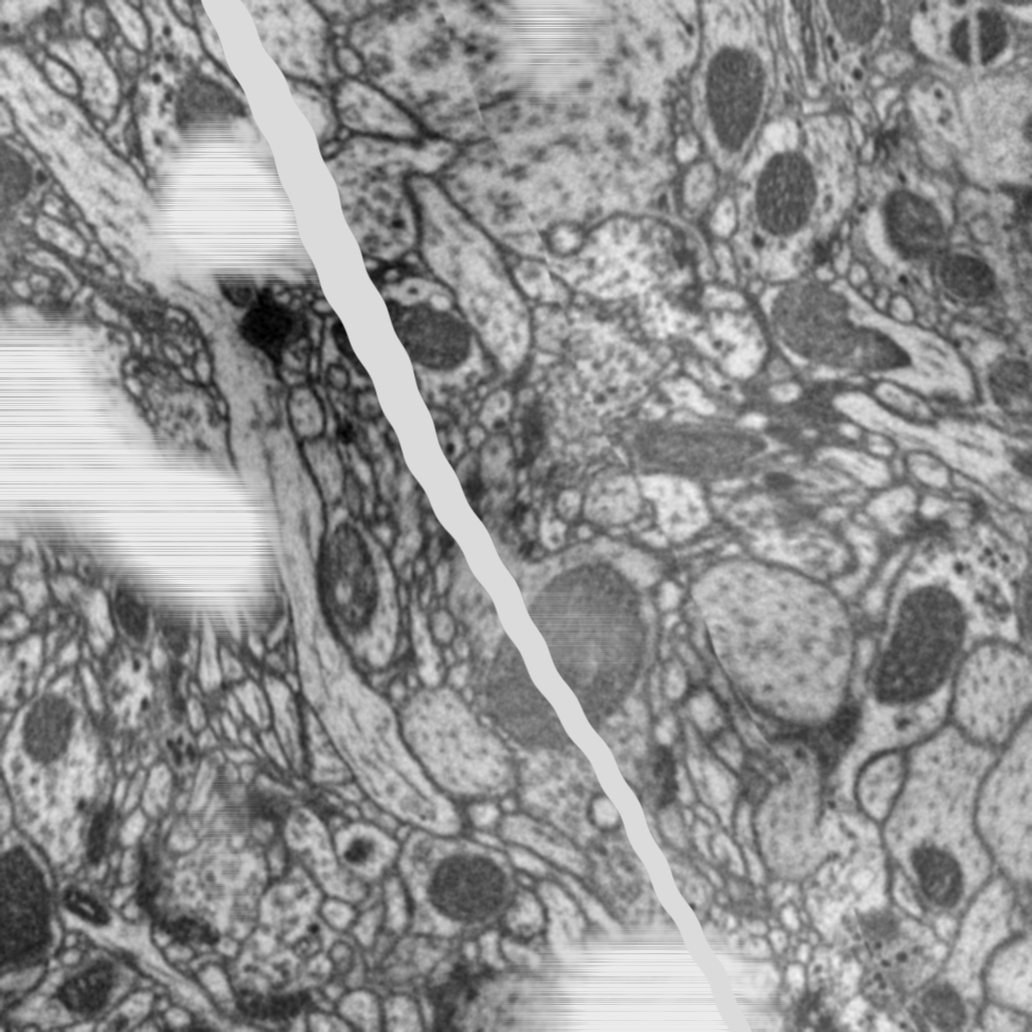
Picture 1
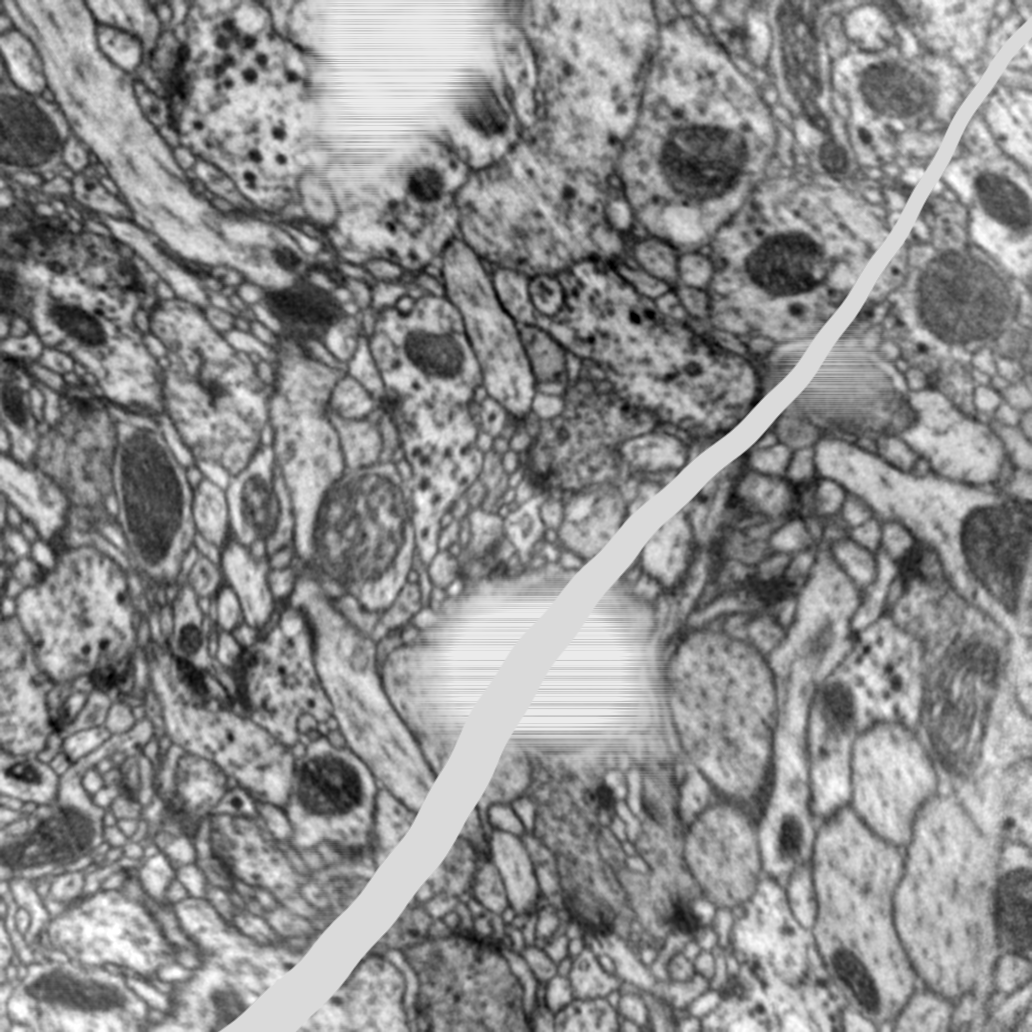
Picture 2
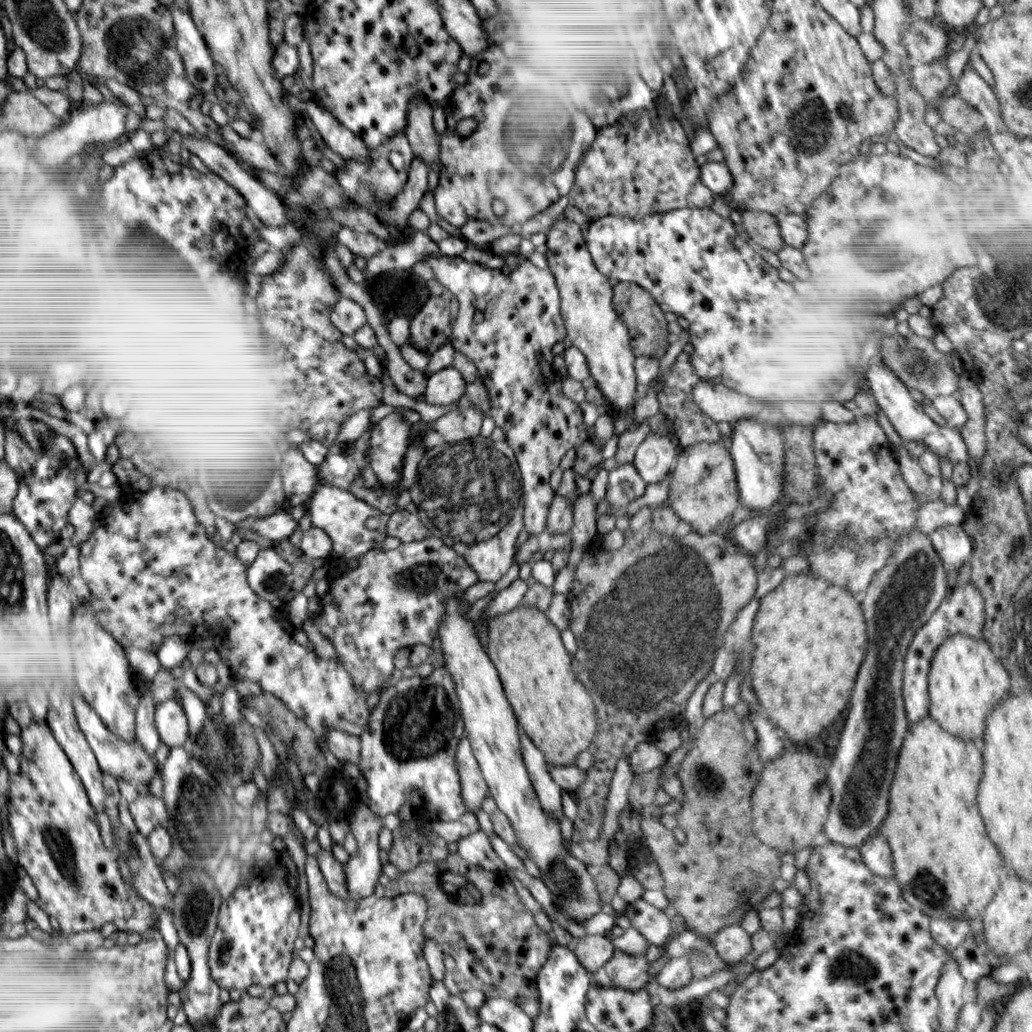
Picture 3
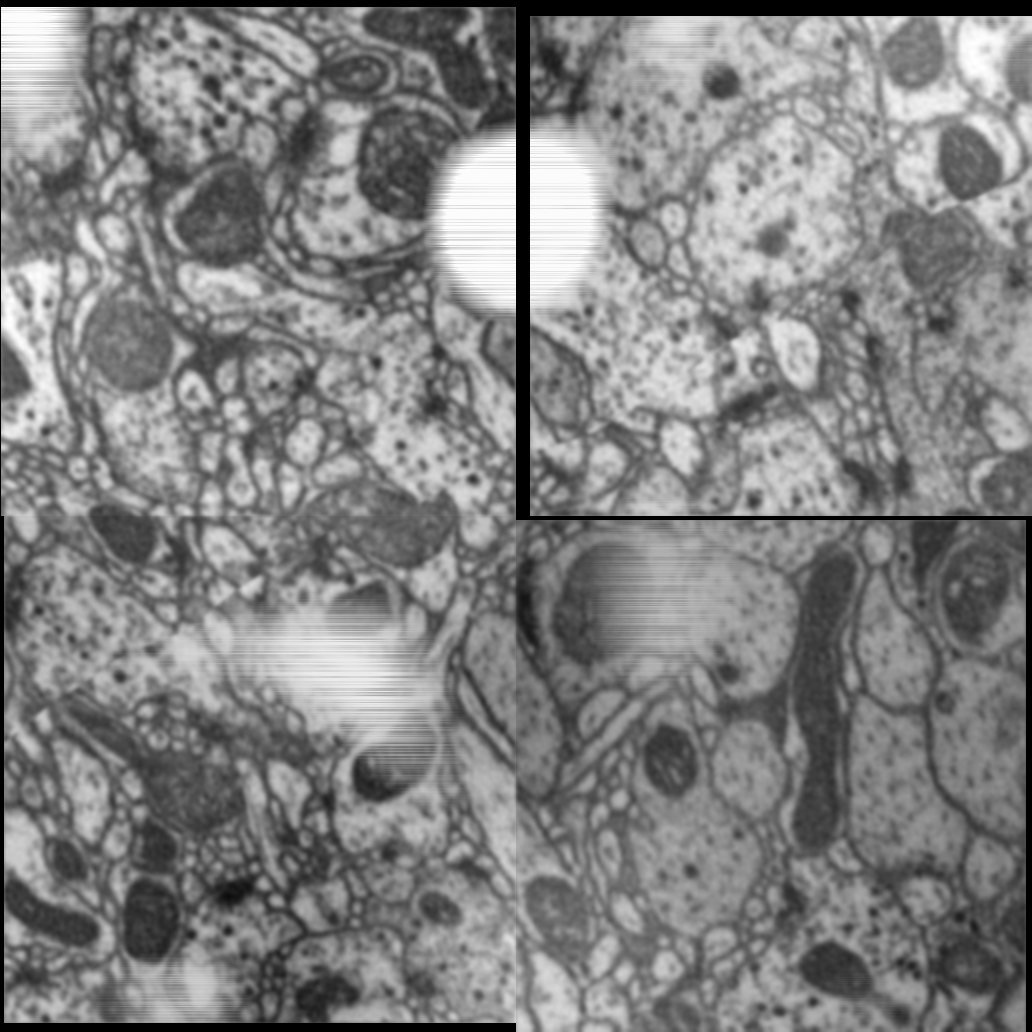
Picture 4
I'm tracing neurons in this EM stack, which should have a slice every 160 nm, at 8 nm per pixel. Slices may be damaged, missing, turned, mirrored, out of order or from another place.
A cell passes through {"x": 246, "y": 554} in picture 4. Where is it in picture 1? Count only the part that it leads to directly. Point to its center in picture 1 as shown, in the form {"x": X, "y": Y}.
{"x": 287, "y": 721}

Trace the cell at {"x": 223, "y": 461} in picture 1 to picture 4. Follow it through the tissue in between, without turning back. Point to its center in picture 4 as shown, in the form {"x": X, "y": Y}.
{"x": 135, "y": 356}

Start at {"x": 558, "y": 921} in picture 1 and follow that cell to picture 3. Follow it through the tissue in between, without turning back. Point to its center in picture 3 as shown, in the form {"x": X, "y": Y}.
{"x": 548, "y": 792}

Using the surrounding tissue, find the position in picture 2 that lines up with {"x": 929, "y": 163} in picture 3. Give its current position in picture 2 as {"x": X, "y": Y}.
{"x": 836, "y": 182}

